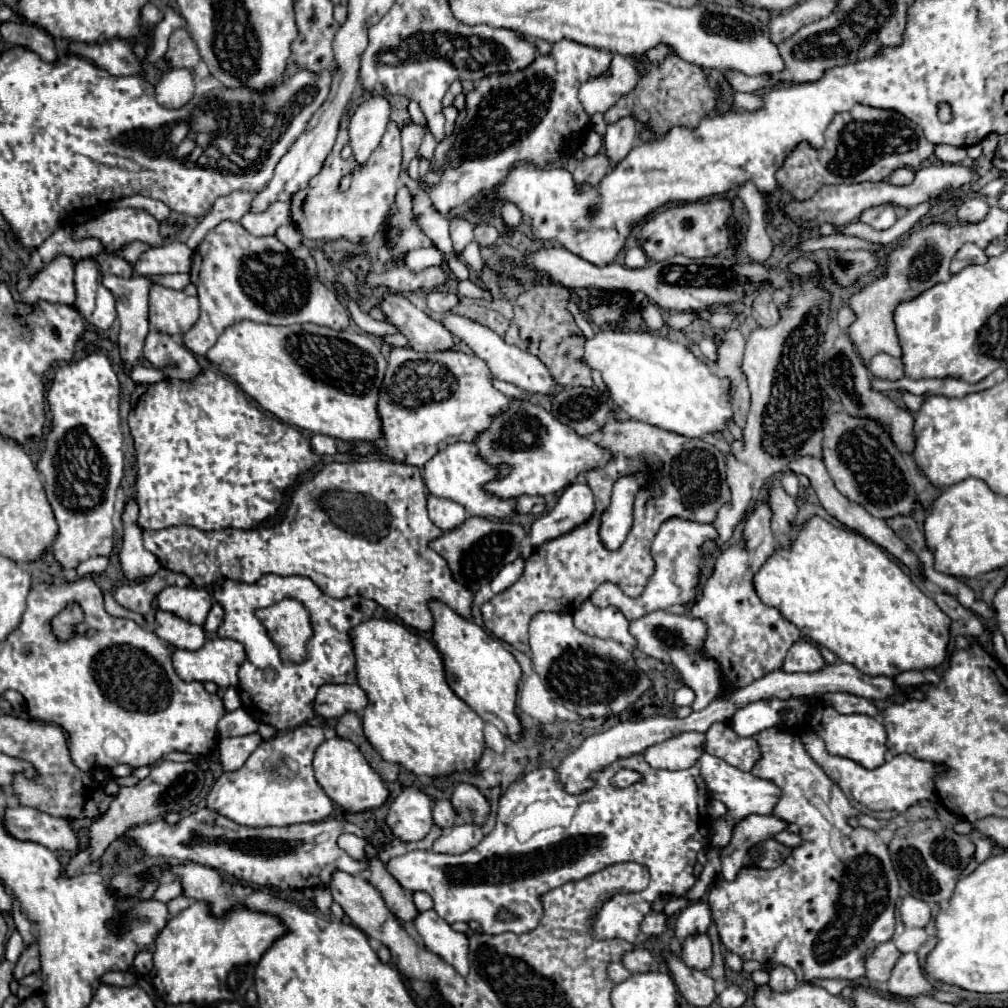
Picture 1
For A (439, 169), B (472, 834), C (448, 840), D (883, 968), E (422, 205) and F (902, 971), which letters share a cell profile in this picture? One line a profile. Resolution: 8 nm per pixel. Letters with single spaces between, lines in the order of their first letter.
A
B C
D
E
F

